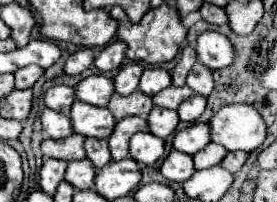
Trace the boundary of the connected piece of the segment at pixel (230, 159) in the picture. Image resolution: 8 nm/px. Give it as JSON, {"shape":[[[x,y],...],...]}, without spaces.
{"shape":[[[233,151],[233,153],[229,153],[225,157],[223,167],[229,169],[231,173],[235,173],[235,171],[239,171],[247,163],[247,159],[249,159],[249,153],[245,153],[245,151]]]}

